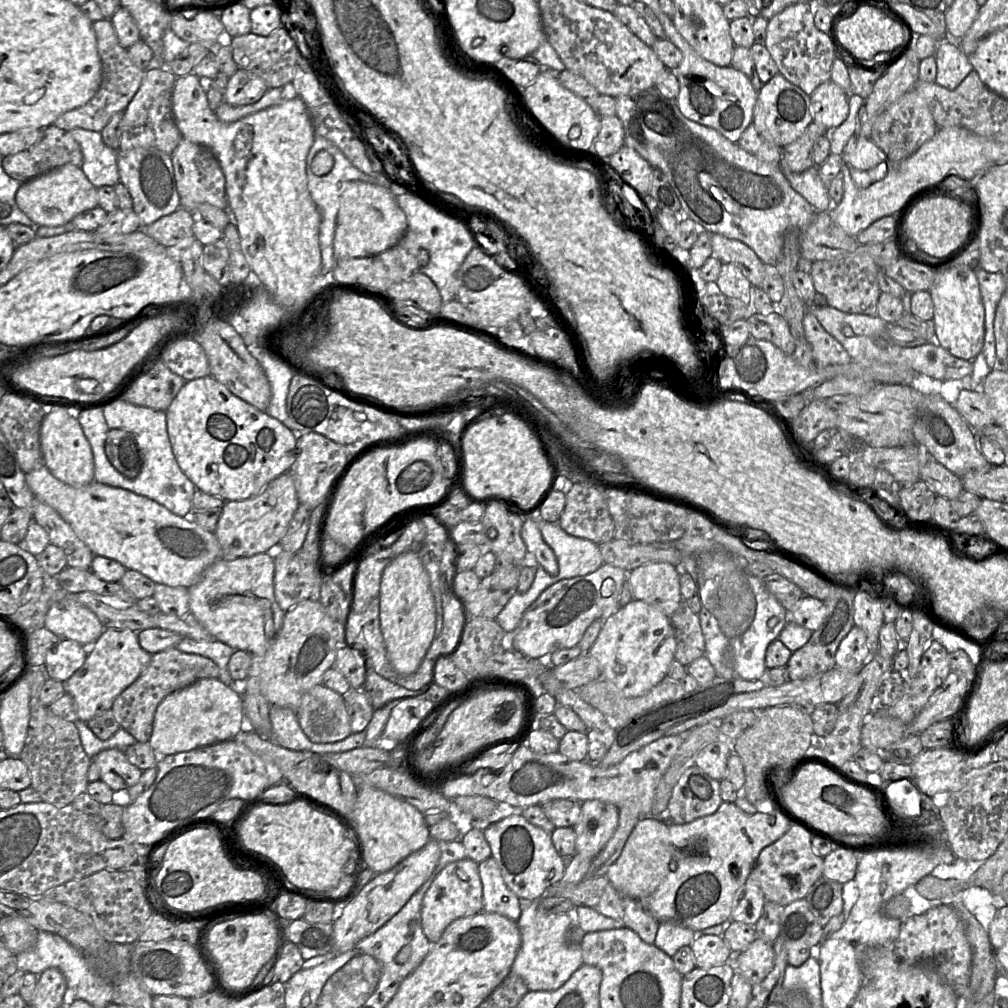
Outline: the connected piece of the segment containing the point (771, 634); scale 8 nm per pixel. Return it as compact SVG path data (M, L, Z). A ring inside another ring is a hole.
M684 534L673 543L681 553L679 569L687 572L695 583L695 595L699 597L701 603L698 616L705 641L704 655L714 667L717 677L759 680L767 669L765 653L773 640L778 639L791 652L808 642L813 631L789 620L789 612L766 591L761 579L747 573L749 562L746 559L731 553L712 539L704 539L702 536Z

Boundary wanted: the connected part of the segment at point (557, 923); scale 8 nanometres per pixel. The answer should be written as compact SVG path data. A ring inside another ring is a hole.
M540 900L523 903L517 924L521 934L521 946L511 972L522 978L529 991L557 990L584 964L581 941L585 933L625 927L622 922L586 906L576 907L574 914L547 913L541 907ZM575 926L579 932L576 940L570 942L568 931Z

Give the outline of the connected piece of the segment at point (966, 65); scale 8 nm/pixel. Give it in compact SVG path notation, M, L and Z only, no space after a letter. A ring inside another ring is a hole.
M954 39L954 42L937 41L935 82L948 90L957 88L974 69L968 56L960 49L959 40Z

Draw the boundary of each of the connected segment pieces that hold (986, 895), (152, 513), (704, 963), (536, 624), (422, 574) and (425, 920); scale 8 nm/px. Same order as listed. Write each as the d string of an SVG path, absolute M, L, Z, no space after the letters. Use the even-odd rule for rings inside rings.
M971 887L964 891L959 891L957 897L987 932L998 909L1007 905L1000 900L998 895L993 895L983 887Z
M45 465L27 473L25 479L35 498L56 510L95 556L116 560L127 570L138 571L156 584L189 588L199 581L210 565L224 557L214 532L203 529L189 517L173 514L145 496L97 481L86 486L73 487L55 478Z
M703 934L691 944L697 968L708 969L723 965L732 951L723 936Z
M603 563L596 571L585 576L563 579L545 589L540 596L526 609L518 627L511 634L511 649L521 654L539 660L559 649L578 646L586 629L595 620L603 622L619 608L619 597L627 572L613 565Z
M417 552L394 558L383 570L379 592L380 627L388 660L402 676L413 674L435 639L436 609L429 576Z
M468 858L449 863L425 893L421 910L422 928L431 943L436 943L456 919L483 911L483 888L478 865L479 863Z

